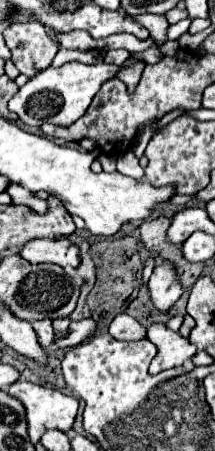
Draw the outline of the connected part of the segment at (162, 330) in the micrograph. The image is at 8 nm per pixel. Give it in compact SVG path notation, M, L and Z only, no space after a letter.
M152 324L148 328L148 340L158 348L158 354L150 364L150 374L182 366L198 352L198 348L190 344L188 338L166 328L166 324Z

